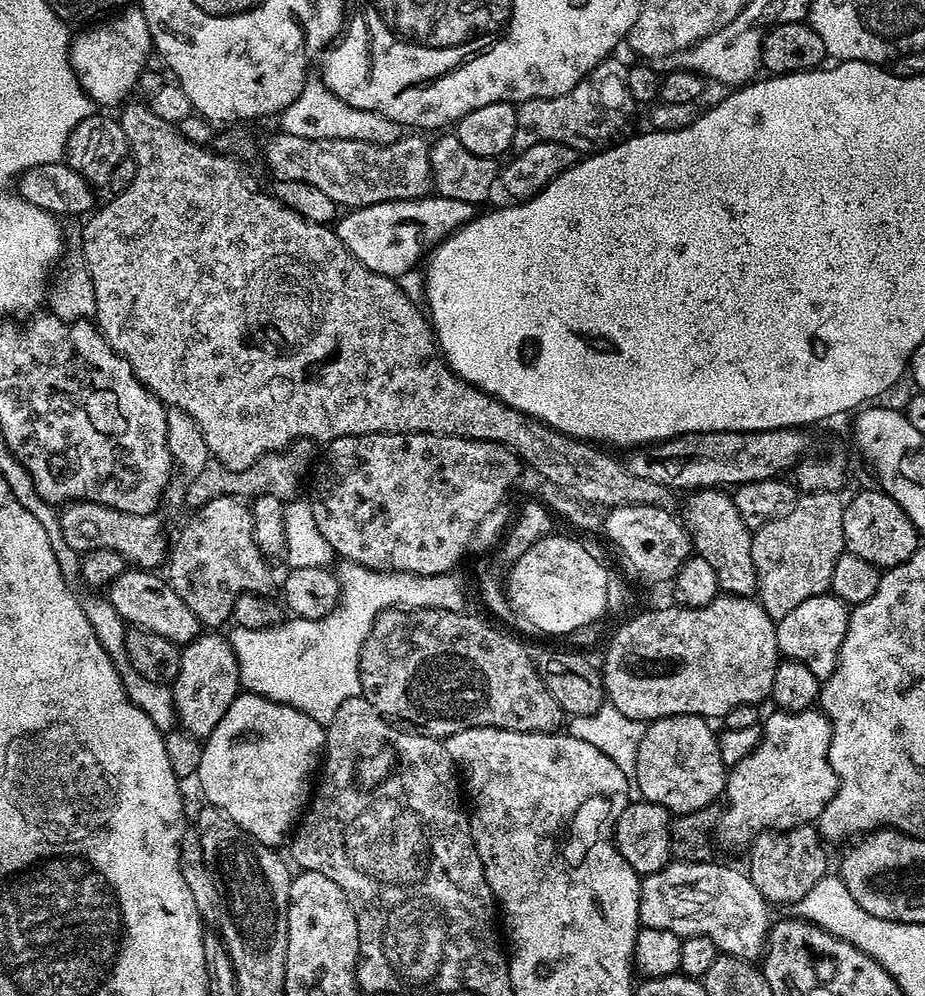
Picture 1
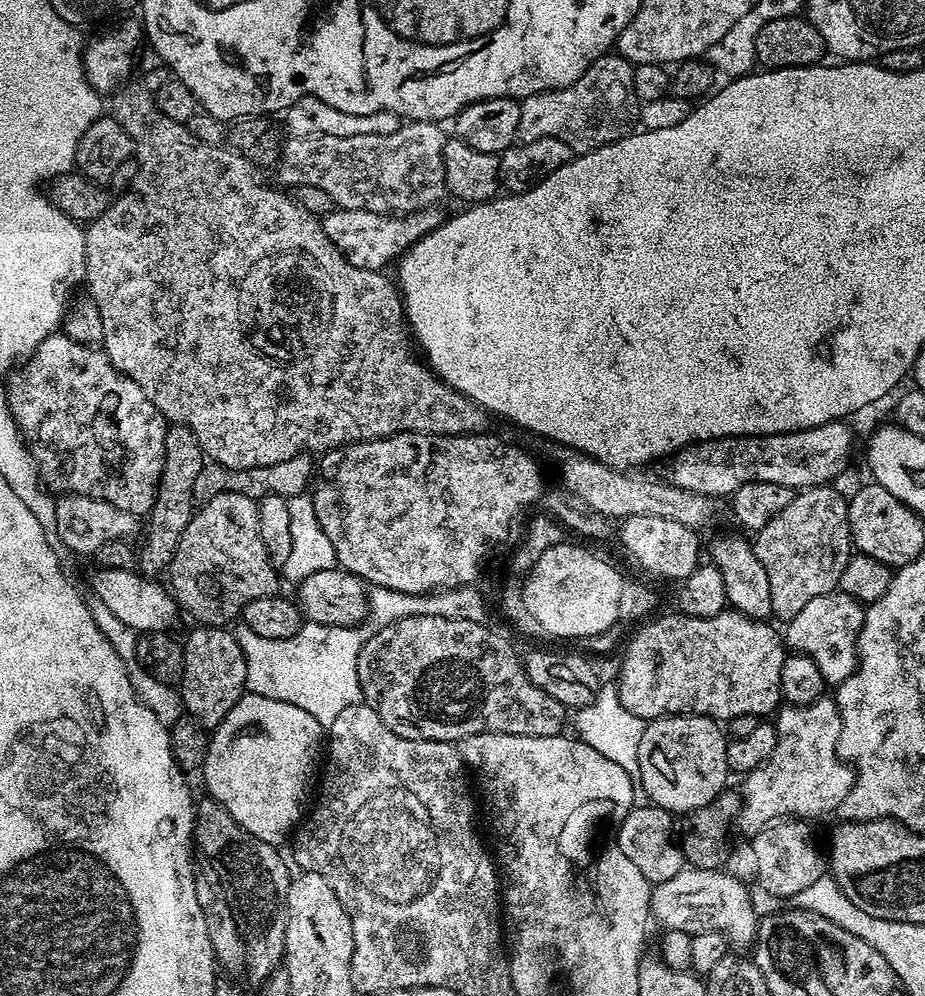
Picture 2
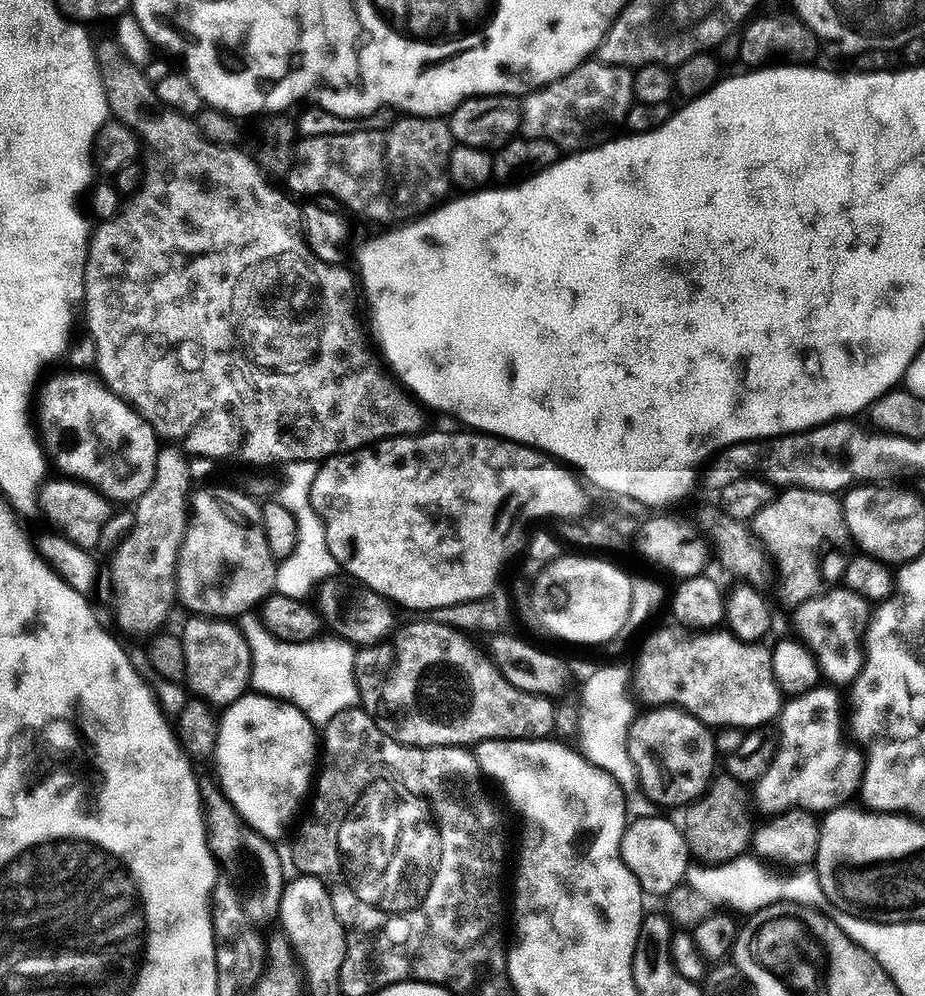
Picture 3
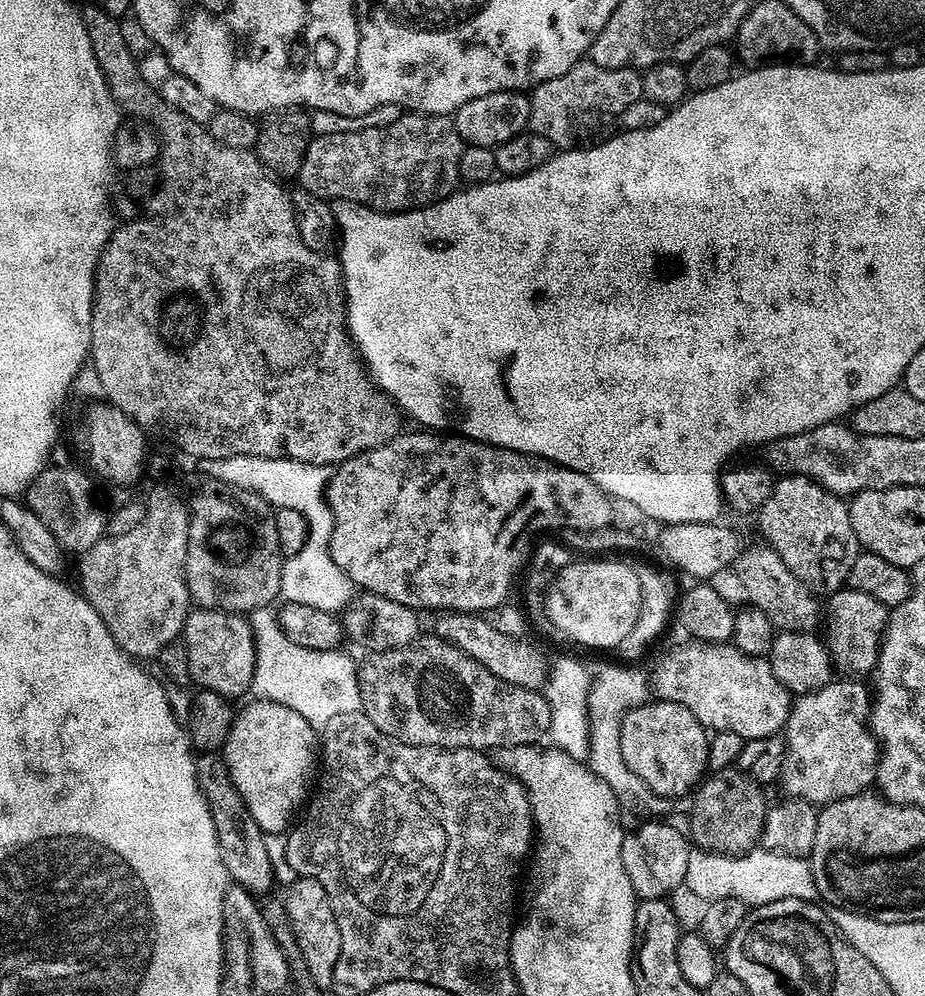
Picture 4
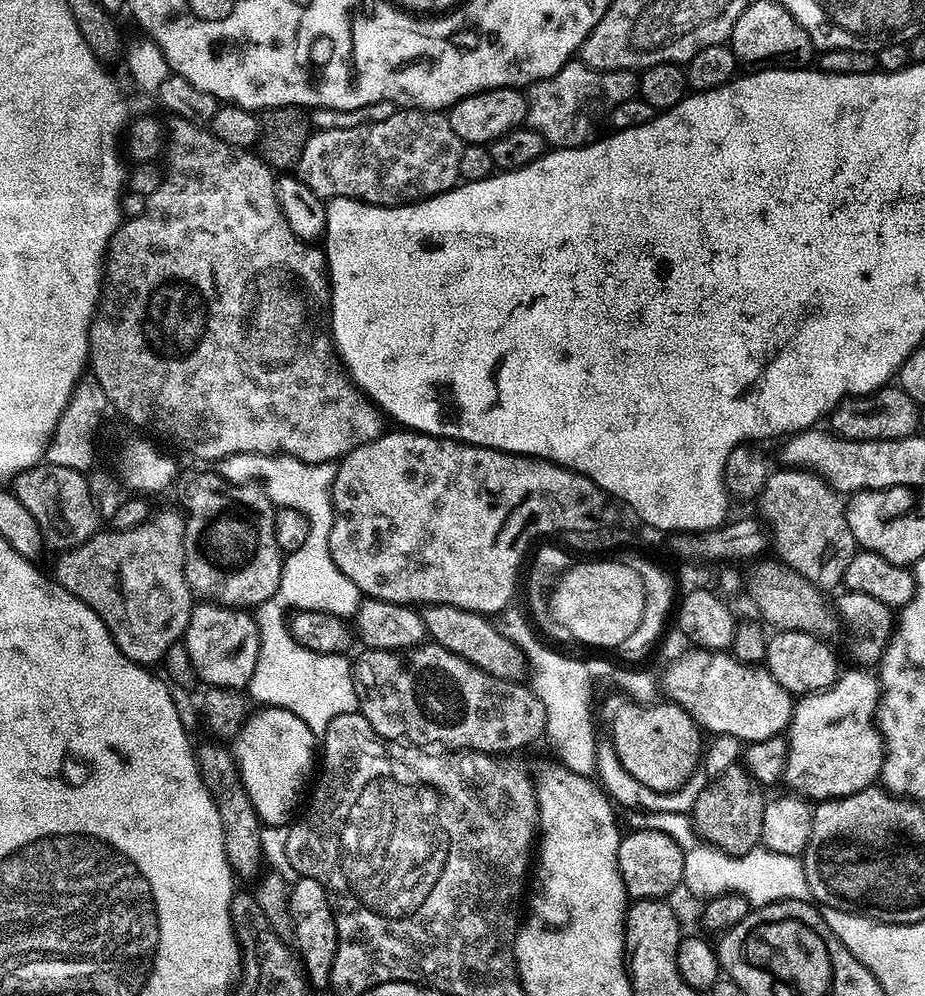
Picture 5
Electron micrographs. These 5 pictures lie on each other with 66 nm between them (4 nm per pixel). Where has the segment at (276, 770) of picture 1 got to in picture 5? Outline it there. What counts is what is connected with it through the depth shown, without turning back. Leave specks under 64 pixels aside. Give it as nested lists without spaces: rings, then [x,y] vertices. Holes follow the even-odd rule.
[[[260,706],[244,721],[231,741],[230,751],[236,758],[242,786],[246,786],[246,794],[261,825],[287,825],[297,811],[302,785],[313,779],[318,764],[317,733],[312,732],[298,714],[290,714],[290,710]]]

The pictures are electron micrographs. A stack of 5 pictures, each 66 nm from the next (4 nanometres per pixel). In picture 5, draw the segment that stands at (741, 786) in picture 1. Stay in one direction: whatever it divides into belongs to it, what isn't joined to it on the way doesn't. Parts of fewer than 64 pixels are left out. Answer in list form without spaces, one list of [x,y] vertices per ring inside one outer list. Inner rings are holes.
[[[852,666],[852,669],[841,671],[836,680],[826,690],[812,692],[809,696],[801,696],[795,701],[792,709],[792,721],[788,724],[786,739],[788,742],[788,766],[784,772],[783,783],[789,784],[793,793],[807,796],[813,802],[823,802],[825,800],[837,800],[840,796],[849,796],[855,792],[861,792],[863,788],[873,787],[880,779],[880,771],[884,766],[884,754],[886,745],[884,737],[880,735],[880,729],[876,722],[876,709],[880,706],[880,681],[871,671],[865,670],[860,666]]]

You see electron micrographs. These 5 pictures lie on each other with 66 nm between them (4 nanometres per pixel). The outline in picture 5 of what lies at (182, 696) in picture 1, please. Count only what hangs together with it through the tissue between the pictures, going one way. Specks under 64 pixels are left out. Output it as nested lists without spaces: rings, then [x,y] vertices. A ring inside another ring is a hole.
[[[211,602],[197,603],[190,614],[182,643],[190,654],[196,679],[201,685],[204,683],[209,689],[244,690],[252,681],[260,653],[260,631],[251,611]]]

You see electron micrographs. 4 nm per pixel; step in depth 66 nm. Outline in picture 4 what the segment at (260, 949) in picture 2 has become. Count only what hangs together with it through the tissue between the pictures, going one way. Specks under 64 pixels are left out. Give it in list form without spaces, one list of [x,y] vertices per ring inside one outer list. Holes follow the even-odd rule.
[[[200,754],[195,757],[196,761],[196,781],[200,787],[200,793],[208,801],[208,807],[212,809],[212,821],[216,831],[216,841],[220,847],[220,857],[226,866],[229,877],[233,881],[241,880],[252,892],[264,892],[272,884],[272,856],[268,853],[266,834],[254,822],[247,807],[240,800],[232,780],[229,778],[228,768],[225,767],[223,759],[216,754]]]

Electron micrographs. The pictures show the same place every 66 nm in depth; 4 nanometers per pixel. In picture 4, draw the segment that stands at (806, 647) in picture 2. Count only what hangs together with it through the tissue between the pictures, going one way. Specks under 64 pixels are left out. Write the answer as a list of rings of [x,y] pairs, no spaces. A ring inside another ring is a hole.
[[[843,587],[839,592],[827,597],[828,613],[824,616],[824,636],[822,643],[832,664],[840,668],[864,668],[875,665],[879,651],[879,641],[889,609],[882,602],[870,598],[850,587]]]

